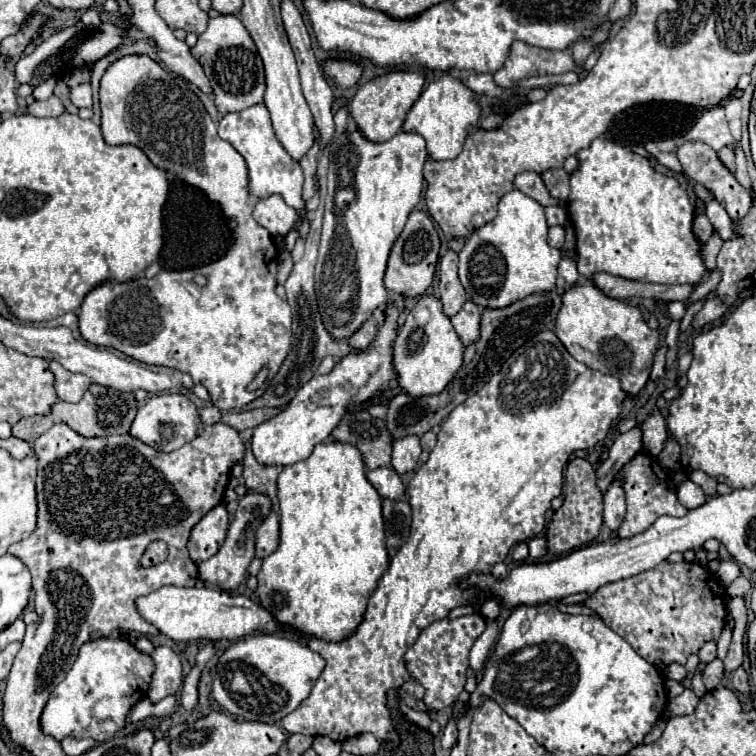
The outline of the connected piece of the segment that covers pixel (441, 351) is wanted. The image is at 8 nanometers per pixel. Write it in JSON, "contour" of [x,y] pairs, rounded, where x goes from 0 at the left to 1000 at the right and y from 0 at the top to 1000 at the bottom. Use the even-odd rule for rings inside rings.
{"contour":[[[558,390],[548,409],[540,414],[534,433],[529,435],[521,454],[521,488],[526,507],[545,525],[582,520],[603,496],[611,483],[614,454],[601,438],[595,419],[585,409],[585,398],[574,390]]]}

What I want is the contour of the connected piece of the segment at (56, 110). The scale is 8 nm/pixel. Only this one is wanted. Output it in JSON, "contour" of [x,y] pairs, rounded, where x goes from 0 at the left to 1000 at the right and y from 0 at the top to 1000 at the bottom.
{"contour":[[[66,128],[61,134],[45,134],[42,139],[37,139],[34,144],[37,152],[48,152],[48,155],[77,155],[85,149],[85,139],[77,128]]]}

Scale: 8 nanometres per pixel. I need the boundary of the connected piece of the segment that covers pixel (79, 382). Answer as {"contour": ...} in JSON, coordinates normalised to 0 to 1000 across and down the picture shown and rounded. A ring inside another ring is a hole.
{"contour":[[[66,478],[66,491],[71,493],[71,512],[74,512],[74,520],[82,530],[90,530],[90,533],[101,533],[108,528],[111,517],[119,512],[122,501],[114,499],[114,496],[103,496],[103,493],[95,493],[90,488],[85,488],[77,478]]]}

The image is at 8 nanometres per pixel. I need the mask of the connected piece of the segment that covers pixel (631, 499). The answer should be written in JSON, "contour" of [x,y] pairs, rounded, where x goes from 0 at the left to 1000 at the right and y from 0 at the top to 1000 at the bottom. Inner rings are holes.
{"contour":[[[844,599],[831,615],[825,615],[823,623],[825,623],[825,649],[828,649],[828,684],[817,697],[817,702],[812,705],[815,710],[833,710],[849,705],[862,694],[862,689],[868,689],[868,684],[876,681],[905,684],[905,679],[910,679],[910,673],[902,671],[899,663],[894,660],[894,652],[884,647],[884,626],[870,615],[868,607]]]}

